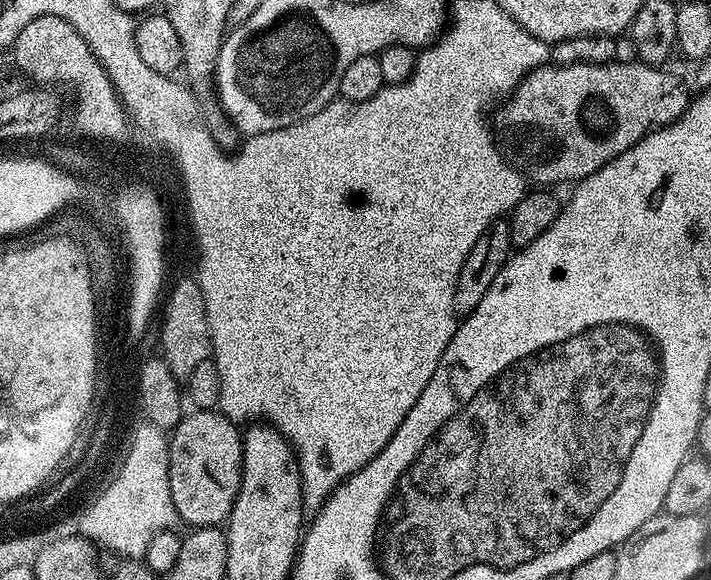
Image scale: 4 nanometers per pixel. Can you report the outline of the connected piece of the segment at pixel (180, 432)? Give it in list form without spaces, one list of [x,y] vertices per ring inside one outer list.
[[[192,410],[181,419],[180,424],[171,429],[170,439],[168,440],[168,477],[170,478],[170,494],[172,501],[176,507],[177,517],[181,521],[184,520],[188,526],[192,528],[210,528],[213,526],[220,526],[227,521],[228,516],[232,513],[232,507],[236,501],[236,495],[240,489],[240,479],[244,476],[244,442],[242,439],[242,432],[233,421],[229,420],[220,410]]]

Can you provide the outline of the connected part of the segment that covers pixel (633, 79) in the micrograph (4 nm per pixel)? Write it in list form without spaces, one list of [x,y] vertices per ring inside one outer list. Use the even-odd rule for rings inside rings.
[[[635,59],[624,60],[619,62],[609,62],[606,64],[541,64],[537,68],[533,68],[524,78],[512,88],[509,99],[496,112],[496,117],[491,117],[490,128],[494,133],[494,139],[509,164],[520,173],[521,176],[532,180],[536,186],[556,186],[552,184],[564,184],[567,180],[571,182],[579,182],[585,180],[590,174],[594,174],[598,170],[602,170],[602,166],[606,166],[606,162],[610,162],[614,158],[618,158],[618,154],[622,154],[626,150],[630,150],[630,146],[634,146],[642,137],[648,135],[650,130],[662,128],[666,124],[673,124],[680,117],[690,103],[690,92],[686,87],[685,81],[680,80],[672,72],[663,72],[665,69],[660,66],[650,64],[642,64]]]

